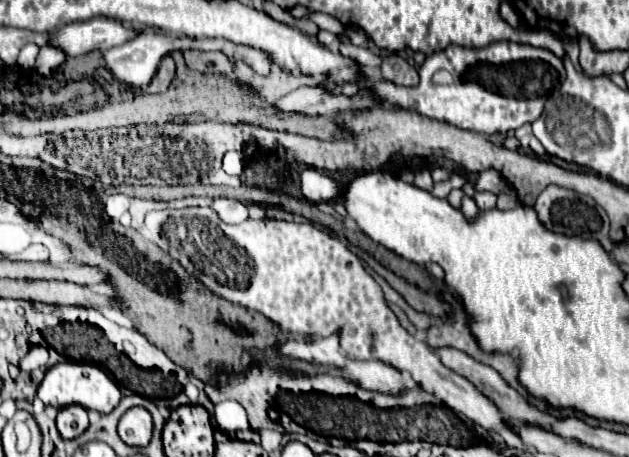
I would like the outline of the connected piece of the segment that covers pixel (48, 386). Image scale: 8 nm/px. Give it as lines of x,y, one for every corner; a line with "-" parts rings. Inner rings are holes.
62,361
48,369
46,377
38,387
38,397
44,401
44,405
52,405
58,409
72,403
80,403
84,409
110,413
119,404
122,393
118,385
100,367
78,361

